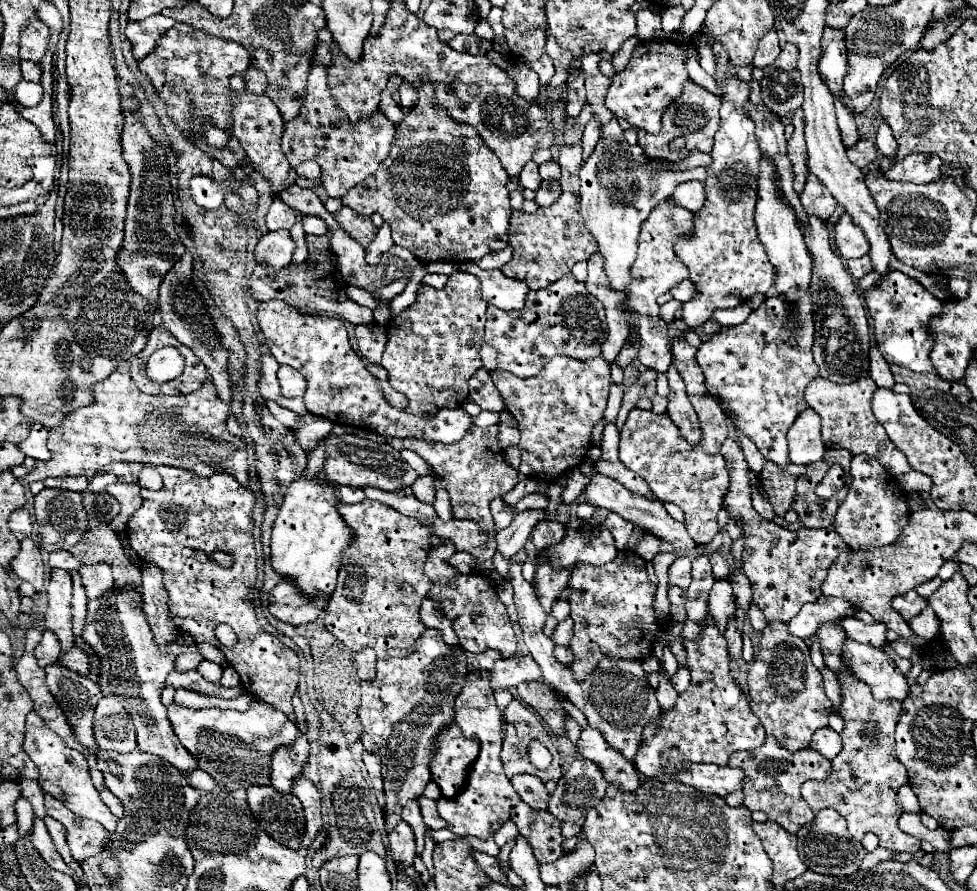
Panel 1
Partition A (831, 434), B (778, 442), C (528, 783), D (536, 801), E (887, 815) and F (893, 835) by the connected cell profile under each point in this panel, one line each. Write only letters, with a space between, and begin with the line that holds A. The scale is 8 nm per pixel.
A
B
C D
E F

